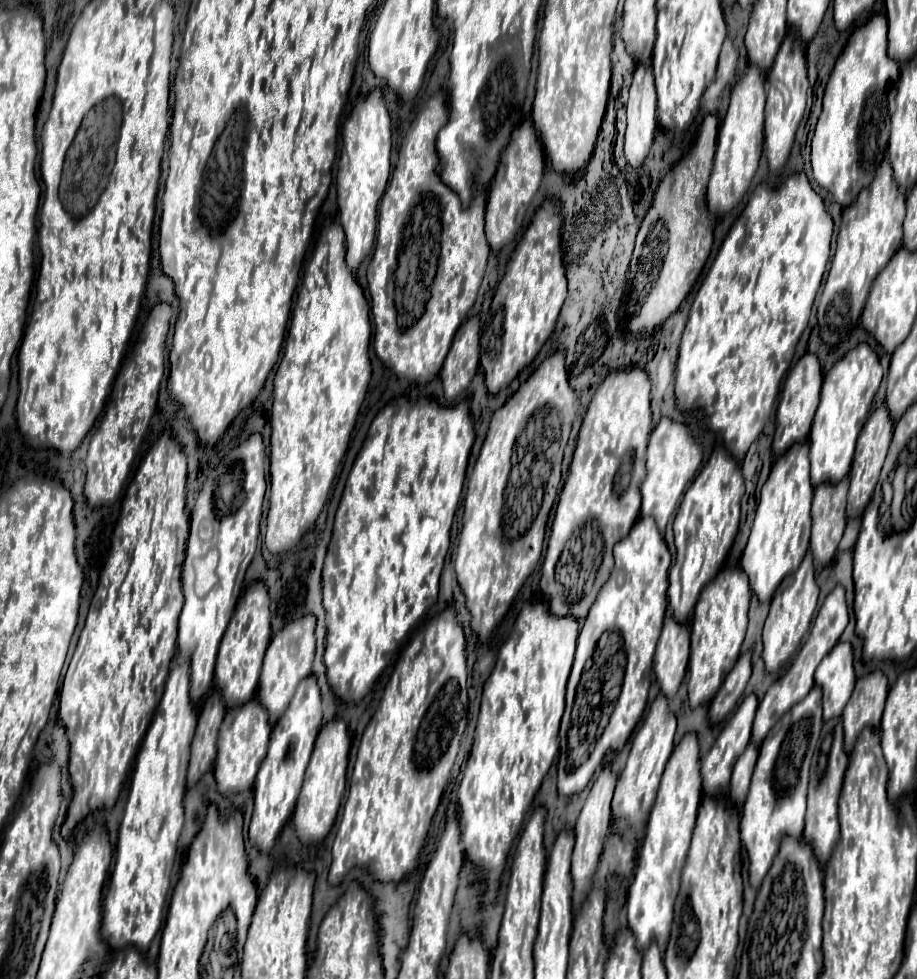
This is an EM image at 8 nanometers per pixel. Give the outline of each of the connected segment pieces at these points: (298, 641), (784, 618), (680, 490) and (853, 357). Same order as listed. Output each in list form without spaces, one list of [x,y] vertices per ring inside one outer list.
[[[305,614],[303,618],[285,624],[271,638],[271,644],[265,652],[261,678],[259,678],[259,692],[257,692],[259,702],[269,710],[271,724],[275,724],[277,718],[285,712],[285,706],[289,706],[293,698],[293,690],[297,688],[297,682],[311,674],[311,664],[315,656],[315,622],[317,618],[313,614]]]
[[[807,552],[801,566],[797,568],[797,572],[785,576],[773,596],[771,610],[765,620],[765,628],[763,628],[763,646],[765,646],[763,660],[765,660],[767,672],[777,672],[797,652],[797,646],[799,646],[803,634],[809,630],[815,606],[817,606],[817,596],[819,596],[819,586],[815,580],[813,556],[811,556],[811,552]]]
[[[661,418],[655,430],[651,432],[647,446],[647,478],[641,484],[641,516],[653,516],[659,530],[665,532],[669,516],[679,506],[685,490],[693,482],[703,460],[701,444],[691,436],[685,424],[673,422],[671,418]]]
[[[857,344],[825,374],[821,402],[815,412],[815,420],[809,434],[811,480],[815,486],[821,482],[839,482],[849,472],[855,452],[855,440],[867,420],[881,378],[883,368],[877,360],[877,354],[867,344]]]

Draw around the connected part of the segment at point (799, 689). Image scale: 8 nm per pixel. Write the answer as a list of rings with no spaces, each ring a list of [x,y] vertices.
[[[835,586],[829,592],[829,596],[825,598],[823,606],[819,608],[819,614],[817,614],[817,618],[815,618],[815,622],[811,626],[811,632],[809,632],[805,644],[801,646],[801,650],[797,652],[797,656],[793,658],[791,666],[787,668],[787,672],[775,684],[769,686],[763,700],[759,702],[755,722],[753,722],[753,736],[751,736],[753,744],[759,746],[763,742],[763,738],[765,738],[765,734],[771,730],[773,722],[777,722],[777,718],[781,718],[781,714],[785,714],[793,704],[797,704],[801,698],[805,698],[805,694],[809,694],[809,690],[813,688],[813,674],[815,674],[819,662],[837,644],[837,640],[843,634],[847,622],[849,622],[849,614],[847,614],[847,604],[845,604],[845,590],[843,590],[843,586]]]

